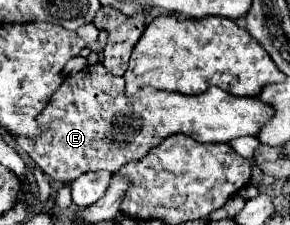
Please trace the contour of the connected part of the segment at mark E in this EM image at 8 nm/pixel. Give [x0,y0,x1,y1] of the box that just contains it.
[16,63,274,181]

